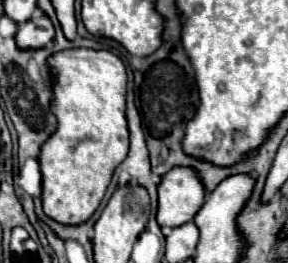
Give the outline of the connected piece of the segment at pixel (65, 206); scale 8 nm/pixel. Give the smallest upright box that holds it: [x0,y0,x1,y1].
[40,49,128,225]

